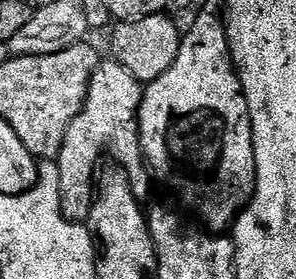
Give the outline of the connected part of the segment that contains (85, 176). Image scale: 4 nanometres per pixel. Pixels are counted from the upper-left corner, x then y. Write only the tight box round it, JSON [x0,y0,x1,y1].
[55,60,146,221]

